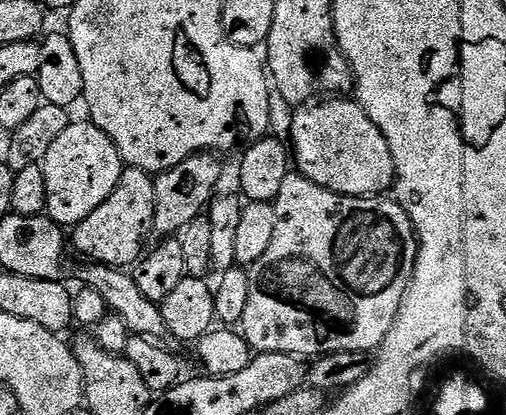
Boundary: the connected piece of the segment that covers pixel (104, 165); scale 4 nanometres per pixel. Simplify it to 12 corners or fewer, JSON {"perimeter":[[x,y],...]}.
{"perimeter":[[70,123],[42,162],[47,216],[85,221],[125,171],[114,143]]}

